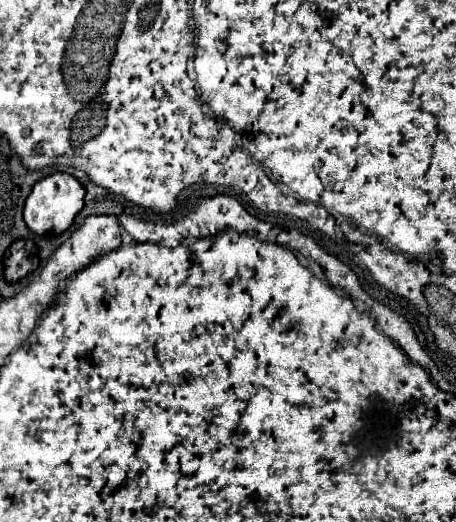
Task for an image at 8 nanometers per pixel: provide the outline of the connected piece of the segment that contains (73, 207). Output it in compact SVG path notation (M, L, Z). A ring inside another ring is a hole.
M53 173L37 181L31 195L25 201L25 213L23 213L29 231L39 237L61 235L73 225L77 213L83 209L83 195L85 195L85 189L81 187L81 183L67 173Z

